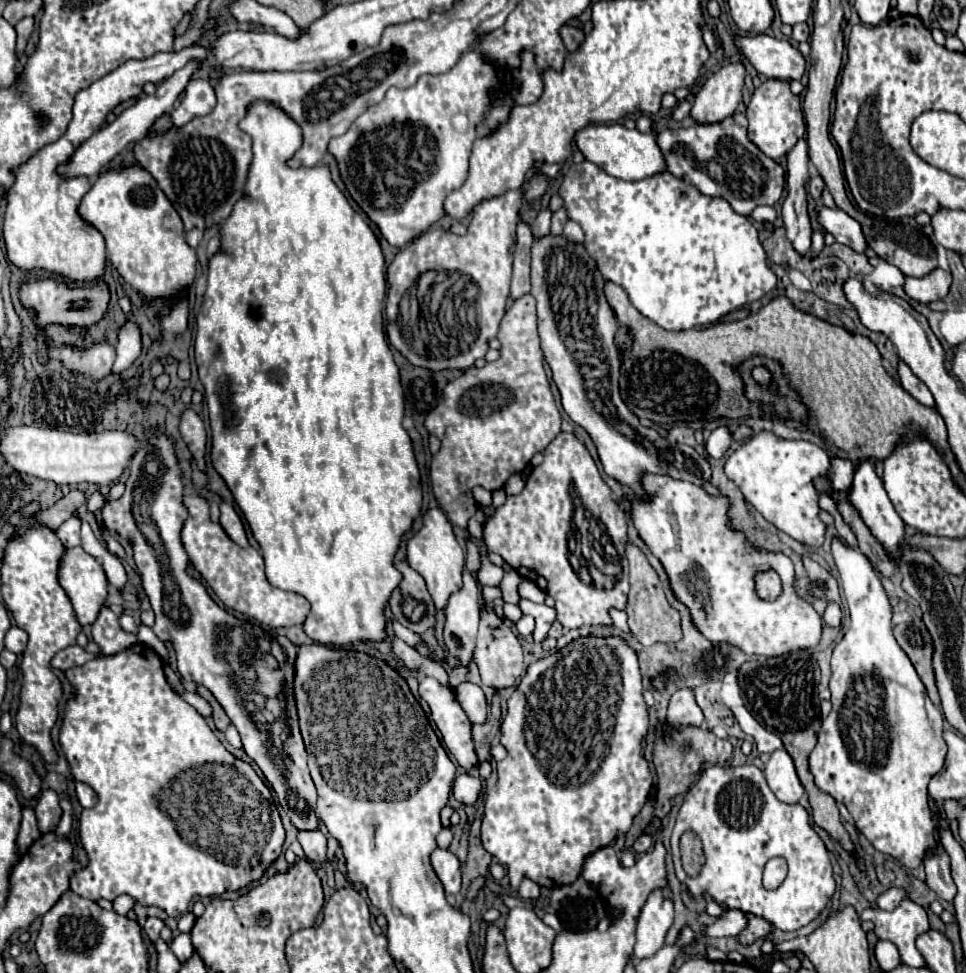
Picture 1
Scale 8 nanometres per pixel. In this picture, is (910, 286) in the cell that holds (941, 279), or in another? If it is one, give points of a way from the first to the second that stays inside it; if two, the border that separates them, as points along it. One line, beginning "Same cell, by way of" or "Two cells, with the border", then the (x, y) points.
Same cell, by way of (916, 293)

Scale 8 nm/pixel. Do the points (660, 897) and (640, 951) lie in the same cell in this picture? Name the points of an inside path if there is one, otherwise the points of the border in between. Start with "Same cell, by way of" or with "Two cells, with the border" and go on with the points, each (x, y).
Same cell, by way of (644, 924)

